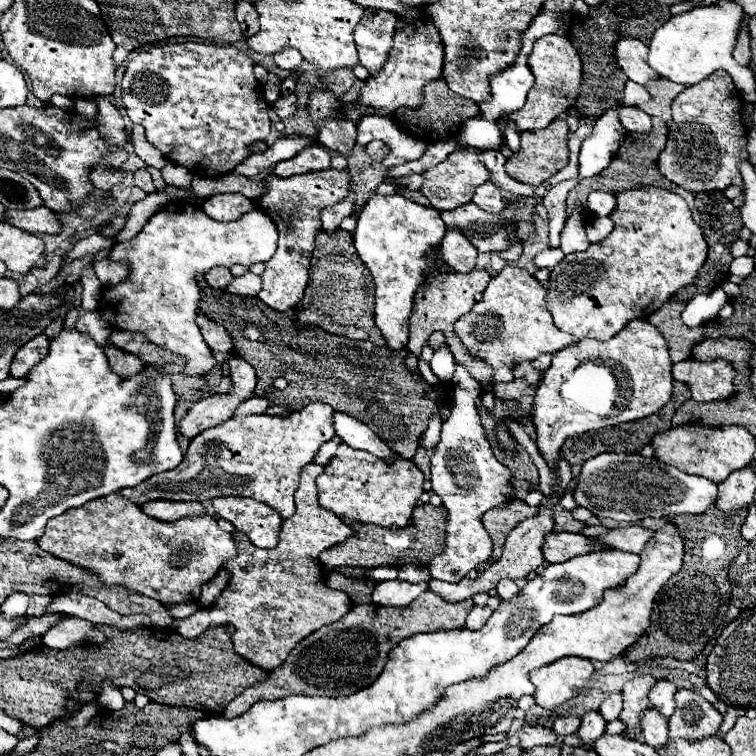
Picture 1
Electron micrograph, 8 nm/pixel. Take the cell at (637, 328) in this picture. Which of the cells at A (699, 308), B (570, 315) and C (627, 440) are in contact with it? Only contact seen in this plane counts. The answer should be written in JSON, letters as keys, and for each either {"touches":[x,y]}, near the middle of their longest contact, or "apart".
{"A":"apart","B":{"touches":[614,334]},"C":{"touches":[621,423]}}

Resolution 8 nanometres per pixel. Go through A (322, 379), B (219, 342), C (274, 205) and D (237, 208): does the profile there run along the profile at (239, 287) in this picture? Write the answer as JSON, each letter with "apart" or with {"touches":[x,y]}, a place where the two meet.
{"A":{"touches":[239,294]},"B":"apart","C":{"touches":[261,285]},"D":"apart"}

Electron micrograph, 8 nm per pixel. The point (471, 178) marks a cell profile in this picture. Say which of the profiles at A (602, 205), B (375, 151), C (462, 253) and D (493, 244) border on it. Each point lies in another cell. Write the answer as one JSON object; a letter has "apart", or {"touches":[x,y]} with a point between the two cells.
{"A":"apart","B":"apart","C":"apart","D":{"touches":[455,207]}}

